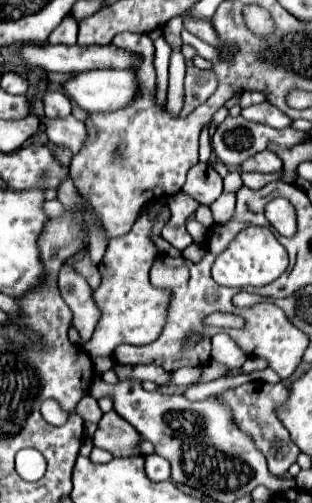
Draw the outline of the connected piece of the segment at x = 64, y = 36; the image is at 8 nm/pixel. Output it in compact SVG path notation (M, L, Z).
M66 16L58 26L56 30L52 30L48 42L52 44L76 44L76 34L78 34L78 22L74 16Z

